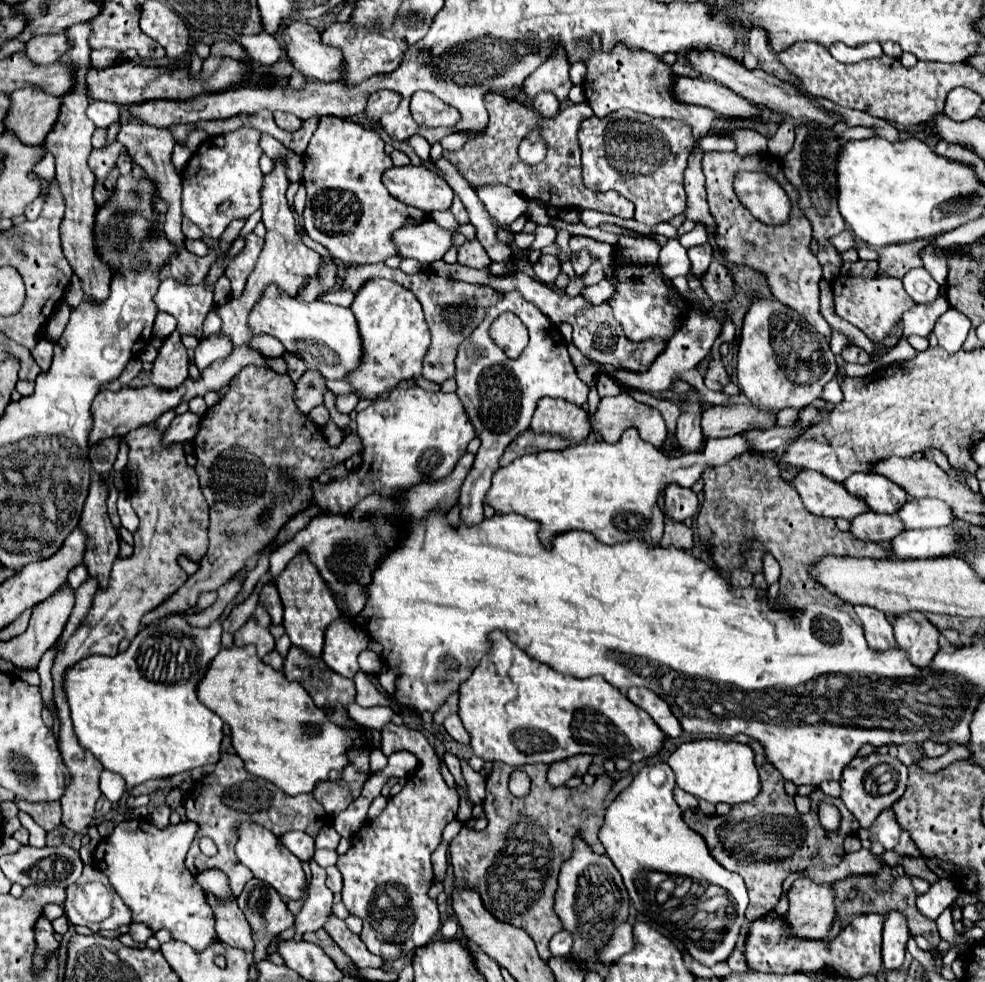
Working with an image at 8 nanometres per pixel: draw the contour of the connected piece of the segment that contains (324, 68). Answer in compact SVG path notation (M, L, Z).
M293 22L281 30L279 40L287 48L293 68L303 72L303 76L321 82L339 82L345 78L341 50L325 46L317 28L305 22Z

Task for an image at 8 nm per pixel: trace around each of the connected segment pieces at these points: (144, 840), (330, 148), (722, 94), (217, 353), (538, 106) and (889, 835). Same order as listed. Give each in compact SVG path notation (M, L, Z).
M147 818L125 820L101 840L95 850L95 864L107 874L115 892L133 912L133 922L147 924L153 932L167 928L175 940L195 950L207 948L217 940L213 928L213 912L205 904L203 890L193 874L185 868L187 850L197 834L197 824L179 822L175 826L157 828Z
M323 116L307 146L307 152L303 154L305 170L301 182L307 188L303 228L315 242L323 244L337 262L347 266L385 262L387 258L397 256L399 252L391 240L393 232L427 220L425 212L401 204L383 186L381 176L393 166L383 148L385 142L373 130L365 130L359 124L334 116Z
M679 76L675 80L675 96L685 104L697 104L715 110L721 116L737 116L737 118L759 118L761 108L751 104L747 98L735 94L733 90L701 78L685 78Z
M209 336L205 340L201 340L195 348L195 362L197 368L203 370L207 368L211 362L221 360L221 356L229 354L229 342L227 340L219 340L219 336Z
M539 92L539 94L533 98L531 106L533 106L541 116L545 116L545 118L555 116L555 114L561 110L561 102L559 102L557 96L551 94L551 92Z
M889 808L889 812L881 812L881 816L877 818L877 824L873 824L869 831L859 829L856 833L861 841L865 840L865 838L877 836L877 840L881 840L881 844L887 850L893 850L897 846L899 834L901 834L901 828L899 828L899 824L897 824L895 814L893 814L891 808Z

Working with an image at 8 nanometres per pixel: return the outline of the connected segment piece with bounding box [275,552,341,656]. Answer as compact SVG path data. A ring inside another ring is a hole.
M299 552L289 564L287 568L277 576L275 586L279 590L283 608L285 608L285 632L289 634L291 642L297 644L299 648L305 648L307 652L313 652L313 656L321 654L323 648L323 634L325 628L337 620L341 616L337 602L331 594L331 590L327 588L327 584L323 582L317 566L309 560L309 556L305 552Z

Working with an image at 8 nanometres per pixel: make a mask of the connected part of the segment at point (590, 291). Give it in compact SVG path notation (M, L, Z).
M601 280L601 282L595 284L595 286L589 286L589 288L583 288L583 290L581 290L581 296L583 296L589 304L593 304L593 306L605 302L611 294L613 294L613 286L611 286L609 282L605 282L605 280Z

